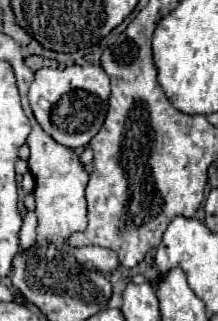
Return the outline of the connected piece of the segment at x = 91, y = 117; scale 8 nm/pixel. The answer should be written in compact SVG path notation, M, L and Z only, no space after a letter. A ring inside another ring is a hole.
M68 65L64 69L42 67L34 73L28 91L30 107L40 127L60 145L70 149L86 147L106 119L110 79L100 65Z

